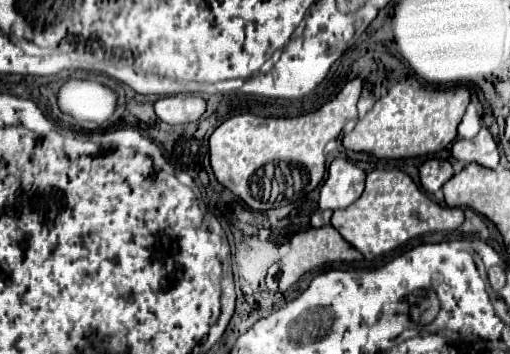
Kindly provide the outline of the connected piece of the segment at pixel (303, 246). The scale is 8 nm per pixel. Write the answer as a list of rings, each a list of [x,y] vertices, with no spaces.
[[[325,225],[321,229],[309,227],[307,231],[295,233],[291,237],[291,251],[281,261],[277,261],[275,265],[269,267],[269,271],[267,271],[267,287],[273,293],[283,293],[283,291],[287,291],[293,283],[297,283],[311,269],[317,269],[317,267],[321,267],[325,263],[335,263],[335,261],[361,261],[361,259],[363,259],[363,255],[353,245],[349,245],[339,235],[339,231],[333,225]]]

